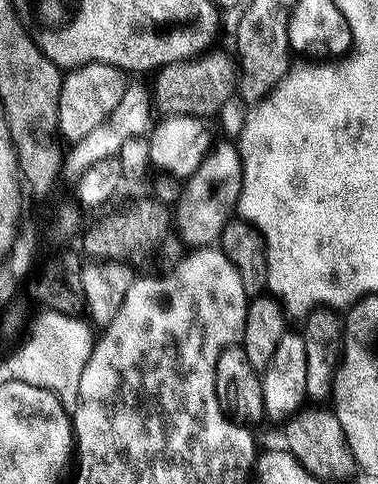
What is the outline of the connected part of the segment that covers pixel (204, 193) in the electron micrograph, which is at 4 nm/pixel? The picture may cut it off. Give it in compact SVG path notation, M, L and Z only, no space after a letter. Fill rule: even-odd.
M233 144L211 148L199 163L198 169L185 178L182 198L178 206L172 209L172 225L176 236L183 246L191 250L213 246L219 240L225 225L229 223L238 203L241 189L242 161Z

